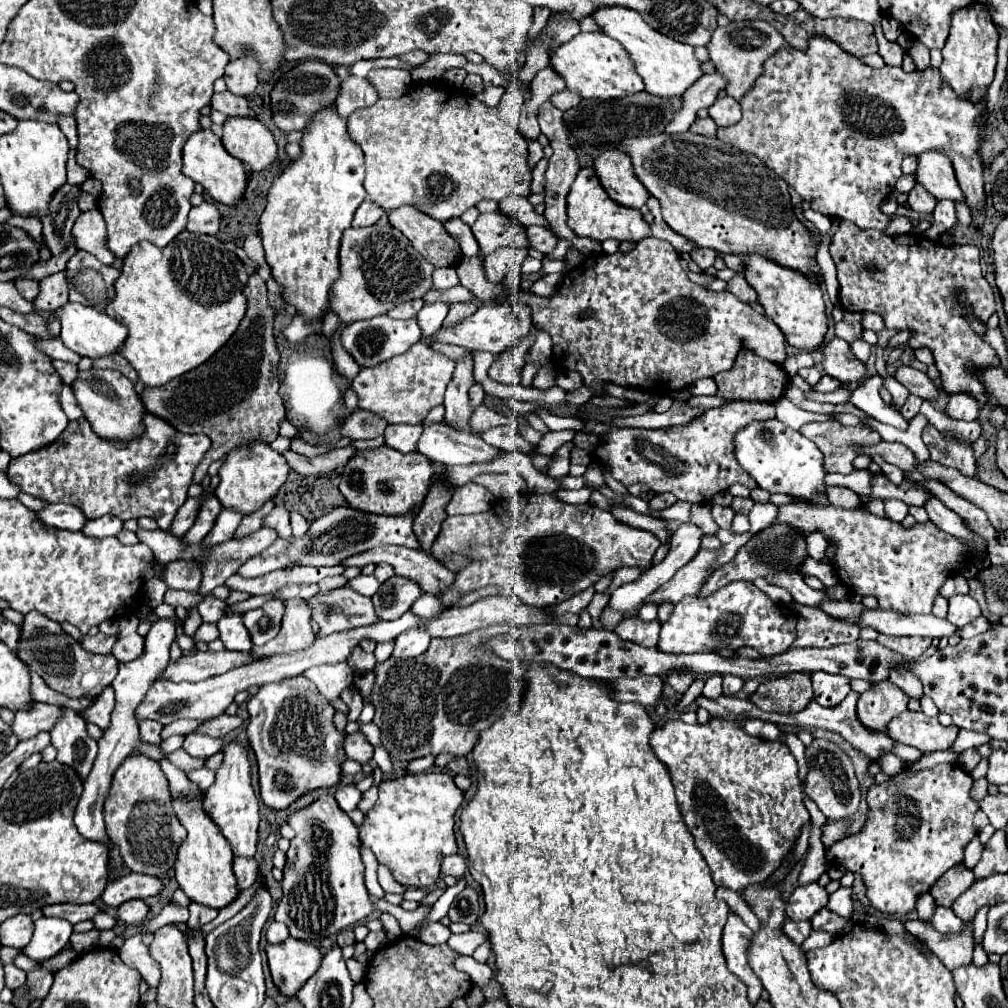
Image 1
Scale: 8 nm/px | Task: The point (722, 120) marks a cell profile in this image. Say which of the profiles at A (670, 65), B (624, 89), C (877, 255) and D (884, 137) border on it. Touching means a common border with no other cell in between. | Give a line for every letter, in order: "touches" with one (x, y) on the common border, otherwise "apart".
A: apart
B: apart
C: apart
D: touches (735, 122)

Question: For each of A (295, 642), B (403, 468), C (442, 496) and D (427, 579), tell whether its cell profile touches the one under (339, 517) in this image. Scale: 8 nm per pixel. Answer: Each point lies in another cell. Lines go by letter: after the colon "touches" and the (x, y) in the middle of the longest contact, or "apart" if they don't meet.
A: apart
B: touches (380, 513)
C: touches (414, 531)
D: touches (378, 547)

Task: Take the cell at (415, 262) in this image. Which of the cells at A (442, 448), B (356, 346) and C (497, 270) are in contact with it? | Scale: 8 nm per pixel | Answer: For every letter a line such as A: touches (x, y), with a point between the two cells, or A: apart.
A: apart
B: touches (366, 318)
C: apart

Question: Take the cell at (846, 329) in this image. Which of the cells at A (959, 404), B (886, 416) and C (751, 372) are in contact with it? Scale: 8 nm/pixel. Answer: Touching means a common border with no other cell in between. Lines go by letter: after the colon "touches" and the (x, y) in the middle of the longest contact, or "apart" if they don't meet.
A: apart
B: apart
C: apart

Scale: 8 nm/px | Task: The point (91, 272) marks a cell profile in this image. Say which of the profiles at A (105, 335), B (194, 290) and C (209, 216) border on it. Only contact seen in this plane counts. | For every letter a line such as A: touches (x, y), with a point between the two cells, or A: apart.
A: touches (86, 304)
B: touches (113, 290)
C: apart

